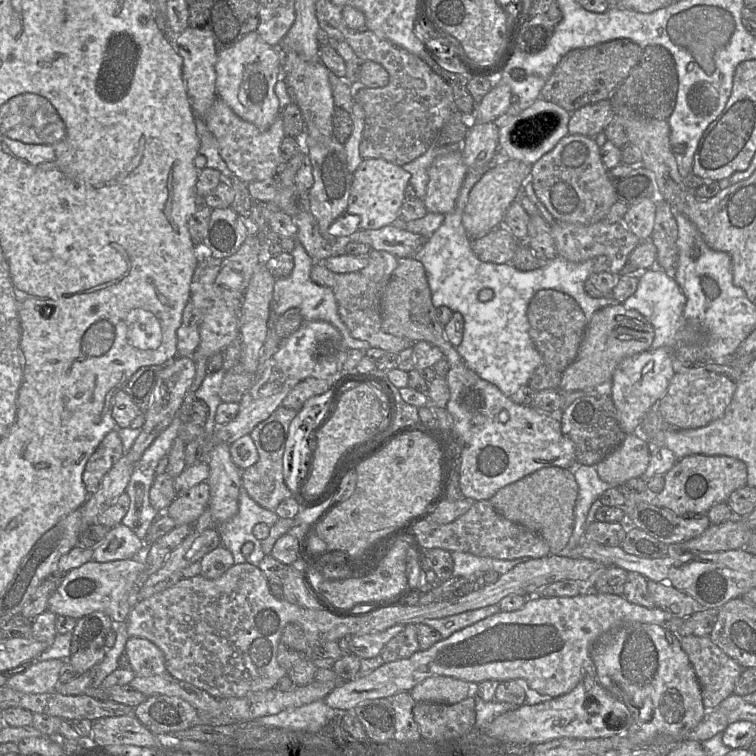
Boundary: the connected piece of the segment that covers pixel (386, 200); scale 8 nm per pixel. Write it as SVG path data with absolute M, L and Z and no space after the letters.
M363 159L353 173L353 181L346 212L360 217L360 230L375 230L393 224L399 219L400 208L405 201L405 189L411 175L383 159Z

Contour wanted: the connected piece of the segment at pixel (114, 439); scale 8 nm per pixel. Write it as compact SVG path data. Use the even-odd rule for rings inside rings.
M118 430L110 431L85 465L82 480L88 495L94 494L98 490L104 475L124 454Z

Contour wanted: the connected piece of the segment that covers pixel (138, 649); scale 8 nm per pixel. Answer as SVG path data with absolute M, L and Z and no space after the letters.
M128 637L125 654L136 676L151 676L166 672L164 653L147 639Z

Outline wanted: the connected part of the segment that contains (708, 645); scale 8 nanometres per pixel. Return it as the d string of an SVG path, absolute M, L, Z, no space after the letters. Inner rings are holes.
M682 636L679 642L696 674L704 708L718 707L733 694L744 668L727 656L709 636Z

